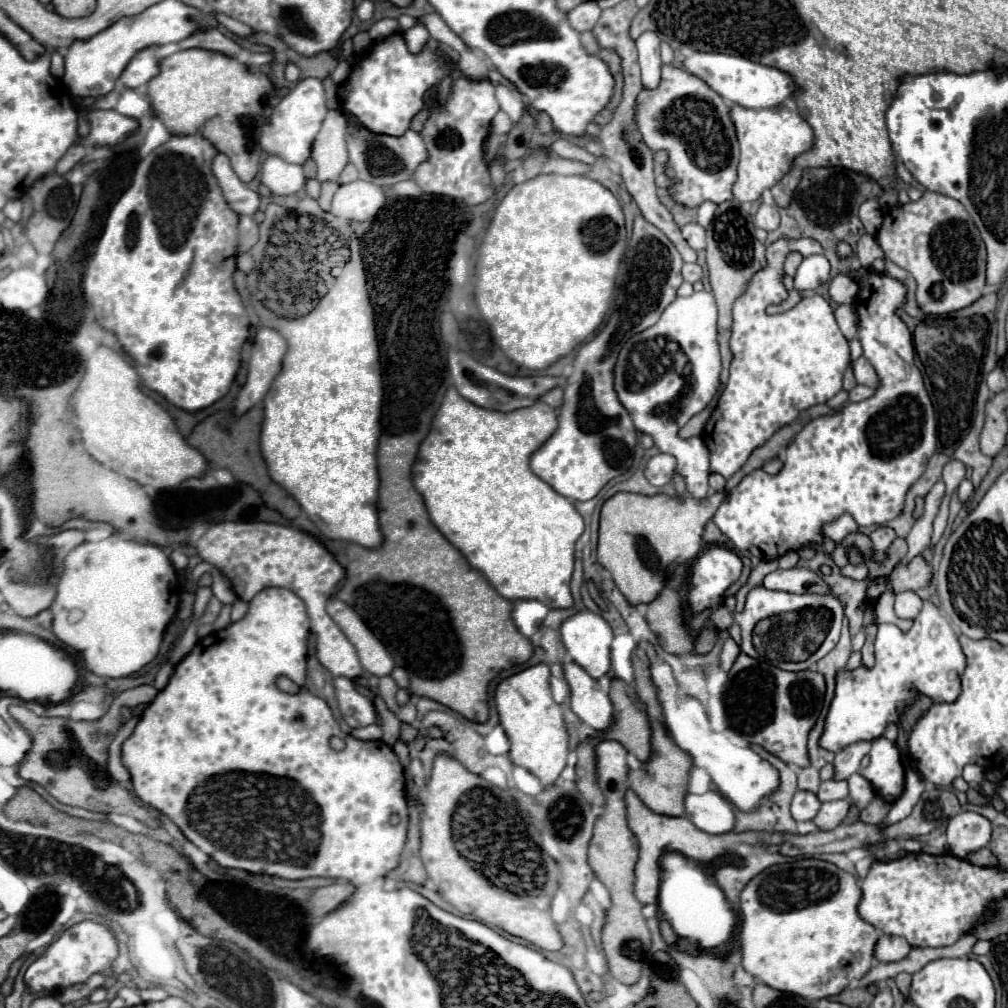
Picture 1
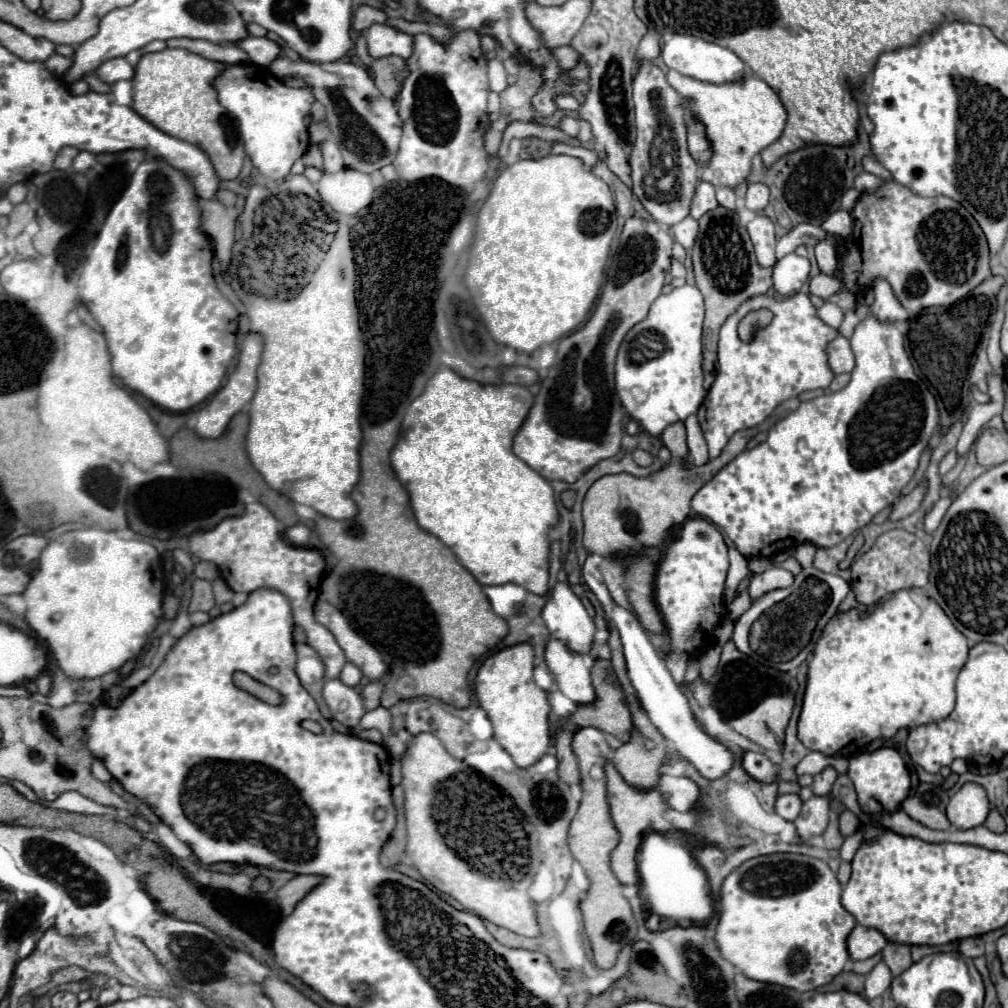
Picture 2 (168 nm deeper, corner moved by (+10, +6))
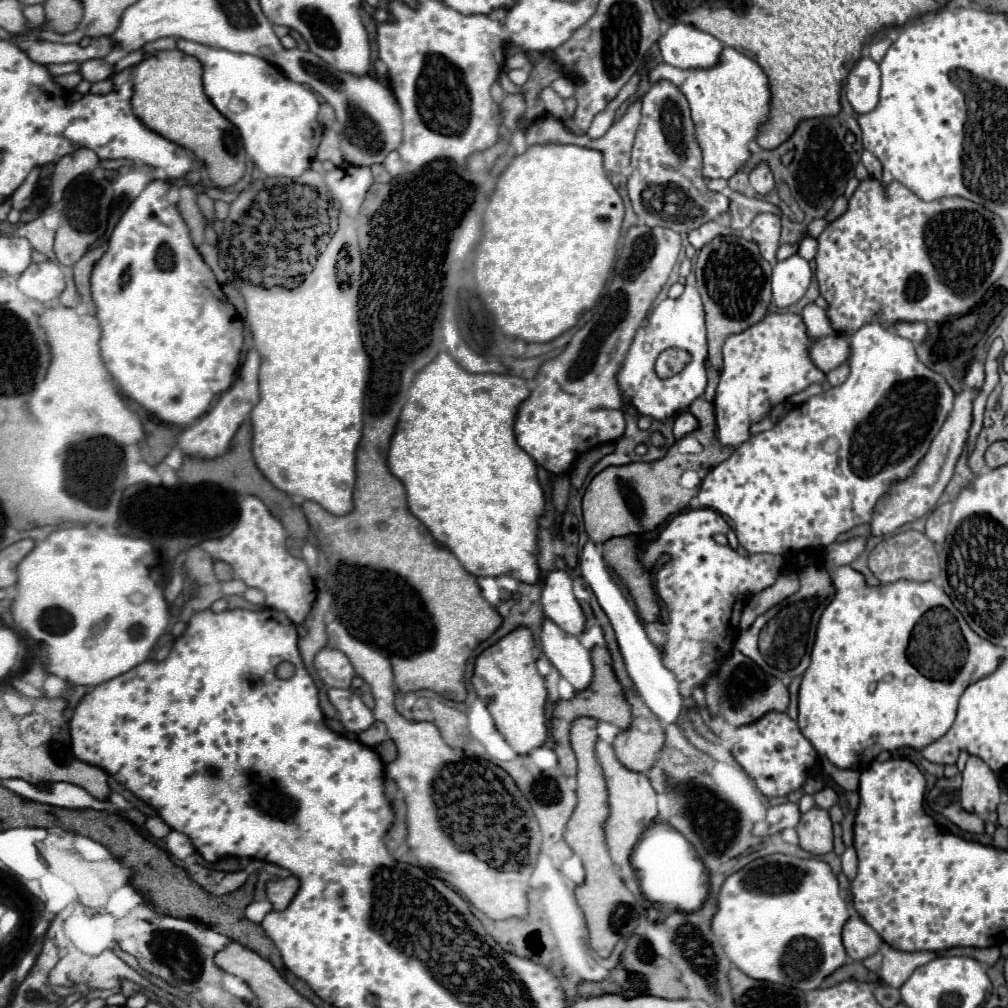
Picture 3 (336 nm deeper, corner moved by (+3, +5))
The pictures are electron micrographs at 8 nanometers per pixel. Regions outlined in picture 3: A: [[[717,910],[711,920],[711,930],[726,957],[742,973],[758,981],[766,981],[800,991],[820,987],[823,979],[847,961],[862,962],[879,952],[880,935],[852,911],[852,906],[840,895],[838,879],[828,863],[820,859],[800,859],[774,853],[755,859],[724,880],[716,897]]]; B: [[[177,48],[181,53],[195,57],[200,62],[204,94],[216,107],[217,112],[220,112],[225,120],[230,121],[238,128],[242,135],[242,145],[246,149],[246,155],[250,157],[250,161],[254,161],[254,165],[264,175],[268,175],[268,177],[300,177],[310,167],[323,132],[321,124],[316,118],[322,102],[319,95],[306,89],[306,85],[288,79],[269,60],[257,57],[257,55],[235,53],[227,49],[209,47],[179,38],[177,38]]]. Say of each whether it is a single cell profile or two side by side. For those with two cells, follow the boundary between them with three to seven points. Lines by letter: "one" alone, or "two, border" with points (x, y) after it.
A: two, border (852, 911), (844, 922), (840, 933), (840, 939), (848, 960)
B: one

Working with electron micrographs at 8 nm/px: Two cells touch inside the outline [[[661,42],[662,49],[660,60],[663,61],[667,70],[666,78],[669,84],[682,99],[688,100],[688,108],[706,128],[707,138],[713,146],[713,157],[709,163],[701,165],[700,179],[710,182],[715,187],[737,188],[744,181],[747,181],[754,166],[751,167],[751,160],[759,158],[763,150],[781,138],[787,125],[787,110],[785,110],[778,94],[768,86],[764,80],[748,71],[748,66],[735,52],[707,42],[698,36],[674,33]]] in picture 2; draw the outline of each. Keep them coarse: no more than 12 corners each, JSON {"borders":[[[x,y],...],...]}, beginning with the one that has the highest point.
{"borders":[[[674,33],[661,42],[667,69],[702,83],[743,82],[729,48]],[[666,78],[713,146],[700,179],[732,189],[787,125],[778,94]]]}

